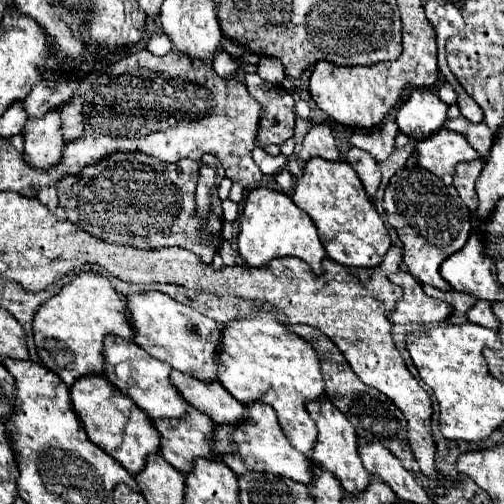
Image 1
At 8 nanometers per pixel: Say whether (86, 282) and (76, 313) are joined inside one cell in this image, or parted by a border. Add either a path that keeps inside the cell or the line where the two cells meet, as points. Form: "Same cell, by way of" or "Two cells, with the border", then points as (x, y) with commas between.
Same cell, by way of (90, 300)

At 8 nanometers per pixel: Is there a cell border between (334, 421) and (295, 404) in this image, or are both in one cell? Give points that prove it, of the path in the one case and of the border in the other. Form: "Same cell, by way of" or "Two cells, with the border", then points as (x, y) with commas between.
Two cells, with the border (311, 454), (317, 442), (318, 432), (316, 430), (316, 423), (313, 421), (309, 411), (307, 411), (306, 404), (307, 401), (317, 400), (325, 395)

